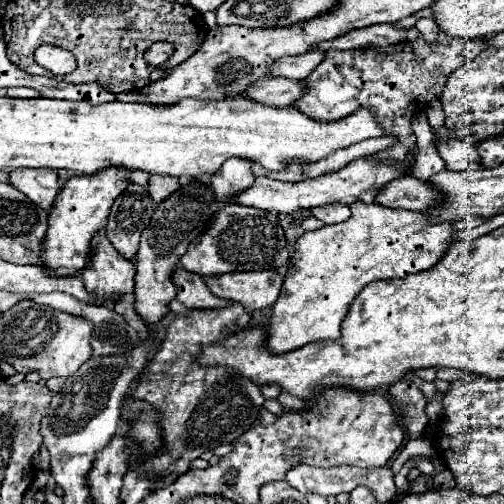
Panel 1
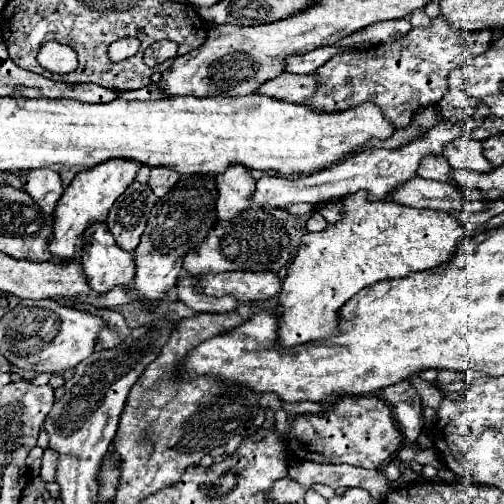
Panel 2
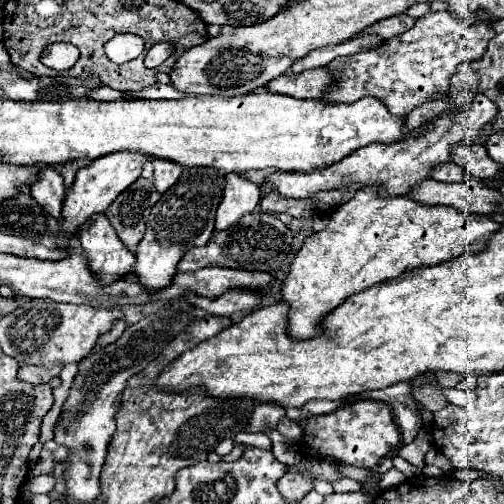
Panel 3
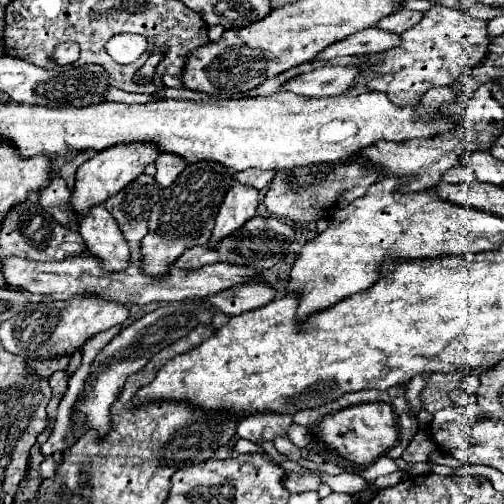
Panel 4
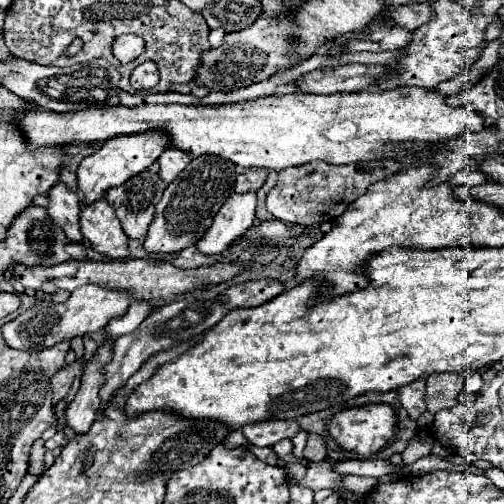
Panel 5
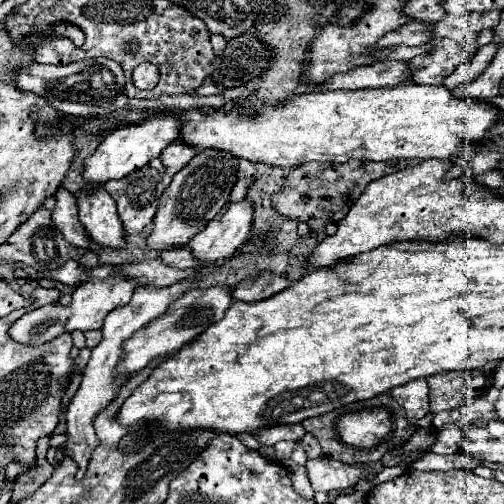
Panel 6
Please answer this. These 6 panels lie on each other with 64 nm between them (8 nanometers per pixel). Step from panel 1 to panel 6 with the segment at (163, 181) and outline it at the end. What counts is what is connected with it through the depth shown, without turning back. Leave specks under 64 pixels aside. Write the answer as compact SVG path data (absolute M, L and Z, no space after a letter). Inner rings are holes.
M174 142L170 144L168 148L164 148L164 152L160 154L160 160L166 168L166 174L168 176L174 176L176 172L180 172L192 158L196 156L196 150L194 148L188 148L186 144L182 142Z

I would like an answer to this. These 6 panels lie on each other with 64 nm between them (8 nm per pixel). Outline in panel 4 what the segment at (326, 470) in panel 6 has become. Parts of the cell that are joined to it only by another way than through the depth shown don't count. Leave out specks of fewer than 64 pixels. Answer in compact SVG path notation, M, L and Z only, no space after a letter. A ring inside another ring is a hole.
M290 472L282 480L282 486L290 494L300 494L300 492L308 492L308 490L318 490L320 478L316 474L296 474L296 472Z

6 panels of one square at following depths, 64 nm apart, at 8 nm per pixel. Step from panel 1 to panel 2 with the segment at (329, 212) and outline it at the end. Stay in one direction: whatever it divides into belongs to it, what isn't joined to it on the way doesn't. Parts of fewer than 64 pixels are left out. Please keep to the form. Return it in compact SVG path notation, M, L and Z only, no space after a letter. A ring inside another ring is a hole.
M334 200L330 204L322 204L322 208L316 208L316 212L322 214L328 224L334 224L336 220L342 220L342 210L344 210L342 200Z

